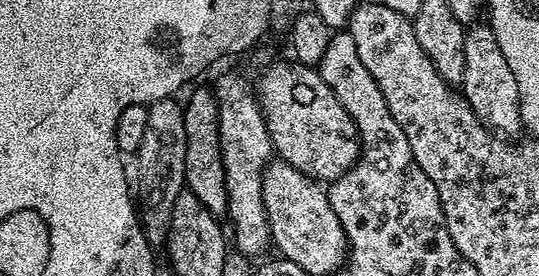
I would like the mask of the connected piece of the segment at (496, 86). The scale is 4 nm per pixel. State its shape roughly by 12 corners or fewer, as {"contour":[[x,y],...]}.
{"contour":[[491,26],[464,33],[462,94],[484,126],[521,134],[518,81]]}

